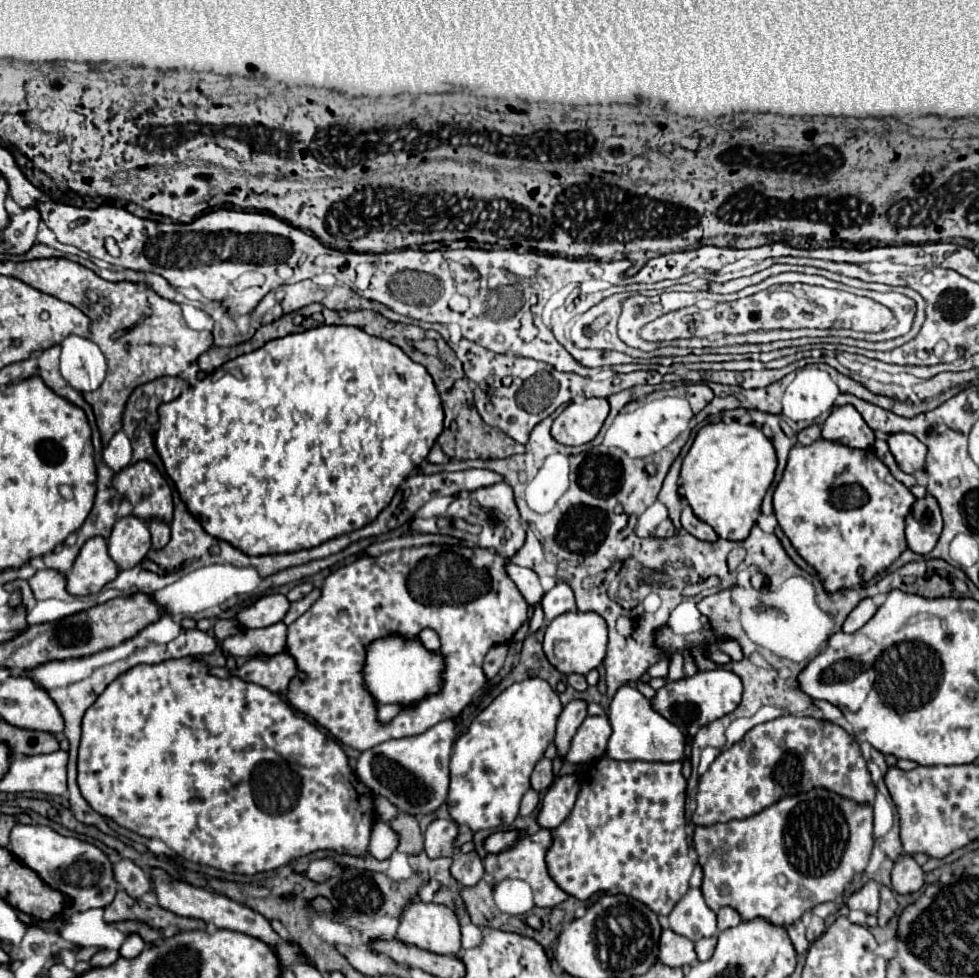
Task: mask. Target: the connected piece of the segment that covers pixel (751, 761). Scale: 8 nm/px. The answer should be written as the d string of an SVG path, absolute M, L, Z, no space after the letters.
M782 716L772 722L764 722L754 726L746 732L746 736L736 742L734 746L720 752L720 756L710 764L710 768L700 776L698 792L696 792L696 812L692 816L694 824L700 826L712 826L718 822L730 822L730 820L742 820L748 816L754 816L762 812L764 808L772 806L774 802L794 796L800 792L808 792L816 786L834 790L836 794L854 800L856 804L874 804L876 788L870 780L870 772L866 768L866 760L860 752L860 746L850 734L826 720L818 718L796 718L796 716Z

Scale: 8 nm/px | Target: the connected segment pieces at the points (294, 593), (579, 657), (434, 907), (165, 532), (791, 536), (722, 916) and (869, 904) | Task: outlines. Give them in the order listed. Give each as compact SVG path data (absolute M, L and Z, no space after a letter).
M302 582L302 584L296 584L288 594L286 594L286 598L290 600L290 602L296 602L296 600L302 600L308 592L312 592L312 584L310 582Z
M566 612L550 622L544 634L544 654L548 662L562 674L586 676L606 656L606 622L594 612Z
M414 902L400 918L398 936L402 942L442 956L460 950L460 924L456 914L440 904Z
M150 522L150 534L152 534L152 548L160 550L170 542L170 526L164 522Z
M820 438L810 446L796 444L790 450L784 476L774 490L774 516L796 552L816 570L822 580L822 588L828 594L834 594L862 586L862 582L884 572L904 550L908 550L904 530L914 502L916 496L910 488L890 474L888 466L872 448L856 450Z
M722 908L720 912L718 912L718 930L722 932L722 930L728 930L730 926L738 926L738 922L742 922L742 918L740 918L740 914L736 912L736 910L732 910L732 908Z
M870 880L862 890L850 896L848 908L850 910L862 910L866 914L876 914L880 906L880 884Z

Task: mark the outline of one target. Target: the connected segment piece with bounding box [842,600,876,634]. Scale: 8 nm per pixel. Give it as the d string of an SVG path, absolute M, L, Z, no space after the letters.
M862 600L862 602L848 614L848 618L846 618L844 626L842 626L842 632L852 634L852 632L860 630L874 614L876 614L874 602L872 602L872 600Z

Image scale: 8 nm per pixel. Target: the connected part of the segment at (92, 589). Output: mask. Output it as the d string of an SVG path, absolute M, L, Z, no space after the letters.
M90 538L86 542L66 576L66 590L72 596L88 596L100 592L108 582L118 576L116 562L108 556L104 538Z

